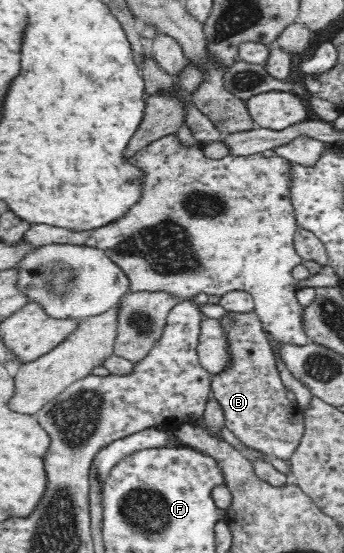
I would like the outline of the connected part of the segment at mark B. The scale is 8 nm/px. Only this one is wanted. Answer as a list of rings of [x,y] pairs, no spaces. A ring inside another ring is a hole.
[[[227,311],[224,317],[220,317],[219,321],[224,334],[226,334],[230,363],[228,363],[228,367],[224,371],[212,375],[212,398],[206,405],[204,417],[198,427],[206,430],[206,433],[210,434],[210,437],[216,438],[216,440],[223,440],[223,430],[226,427],[238,439],[242,440],[246,446],[273,457],[288,460],[305,433],[304,410],[297,403],[293,403],[286,398],[287,389],[283,386],[282,380],[280,380],[272,349],[268,344],[269,333],[266,332],[264,323],[262,323],[256,311],[246,313]]]

